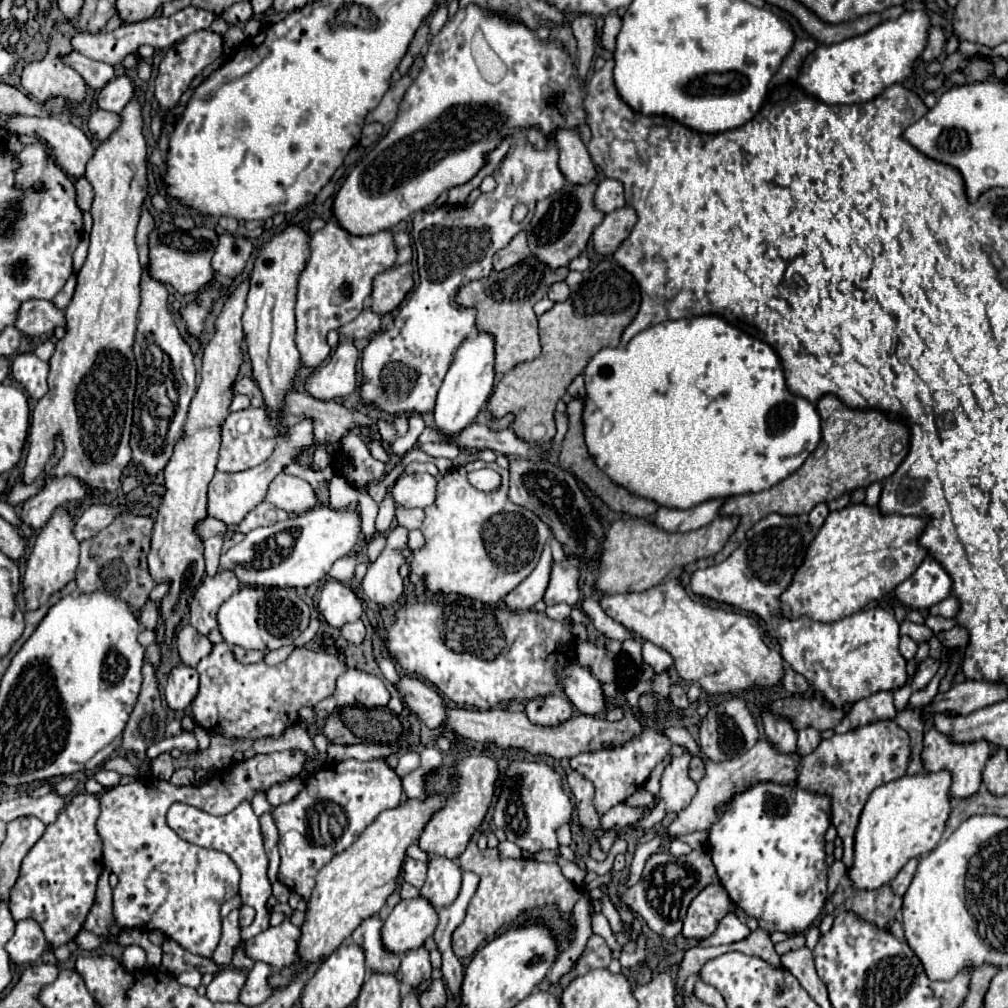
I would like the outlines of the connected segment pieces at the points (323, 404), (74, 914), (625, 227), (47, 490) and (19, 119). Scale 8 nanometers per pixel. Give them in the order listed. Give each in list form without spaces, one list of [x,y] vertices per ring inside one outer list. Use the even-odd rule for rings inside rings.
[[[300,364],[300,369],[296,374],[296,391],[294,391],[294,397],[290,397],[290,409],[286,409],[286,423],[292,427],[304,419],[312,419],[312,425],[314,425],[314,435],[318,441],[328,441],[328,443],[336,443],[344,433],[348,433],[350,429],[354,429],[356,425],[368,425],[368,427],[376,427],[378,433],[380,433],[380,439],[384,443],[394,443],[396,441],[396,429],[384,421],[378,421],[374,423],[368,415],[360,413],[360,411],[352,411],[352,409],[346,409],[344,405],[336,403],[334,400],[320,401],[320,399],[314,399],[304,388],[307,378],[311,375],[311,369],[308,369]]]
[[[74,795],[24,857],[20,877],[10,893],[10,913],[14,921],[34,919],[46,935],[50,949],[42,955],[44,963],[58,963],[54,951],[74,941],[96,901],[96,881],[102,873],[102,837],[96,831],[98,817],[100,803],[96,795]]]
[[[622,207],[604,217],[604,221],[594,229],[592,241],[594,251],[600,255],[612,255],[620,243],[630,235],[632,227],[636,225],[636,213],[632,207]]]
[[[74,477],[54,479],[44,489],[40,489],[34,497],[30,497],[20,507],[18,515],[26,525],[44,527],[56,507],[60,507],[60,505],[66,507],[76,501],[84,501],[88,497],[90,497],[90,493],[78,483],[78,479],[74,479]]]
[[[14,113],[14,115],[6,115],[6,125],[2,127],[2,131],[6,131],[8,135],[38,135],[40,139],[44,139],[48,143],[48,147],[54,151],[60,167],[74,179],[84,175],[86,163],[94,155],[94,147],[92,147],[90,139],[78,127],[74,127],[70,121],[60,119],[60,117],[26,117],[26,115]]]

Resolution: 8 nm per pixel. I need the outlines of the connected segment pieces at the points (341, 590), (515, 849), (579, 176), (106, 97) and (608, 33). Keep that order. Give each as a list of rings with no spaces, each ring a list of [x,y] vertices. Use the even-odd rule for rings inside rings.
[[[326,581],[320,599],[318,609],[328,625],[342,629],[346,623],[358,621],[362,615],[362,601],[356,597],[352,589],[342,585],[340,581]]]
[[[505,840],[498,844],[499,854],[502,858],[522,858],[521,849],[515,844],[508,840]]]
[[[560,129],[554,133],[558,147],[558,167],[568,183],[572,185],[588,185],[596,177],[596,165],[592,163],[582,139],[570,131]]]
[[[120,75],[120,77],[114,77],[106,85],[106,89],[98,93],[96,101],[100,109],[120,113],[130,103],[130,99],[134,99],[134,81],[126,75]]]
[[[610,13],[604,17],[602,46],[610,51],[614,51],[614,41],[616,41],[616,35],[620,31],[620,17],[616,13]]]

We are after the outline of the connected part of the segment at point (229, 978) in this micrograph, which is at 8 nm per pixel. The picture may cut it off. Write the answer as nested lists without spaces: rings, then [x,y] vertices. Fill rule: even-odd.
[[[222,969],[214,975],[212,983],[208,985],[206,997],[214,1003],[218,1001],[238,1001],[240,991],[246,983],[246,971],[242,969]]]

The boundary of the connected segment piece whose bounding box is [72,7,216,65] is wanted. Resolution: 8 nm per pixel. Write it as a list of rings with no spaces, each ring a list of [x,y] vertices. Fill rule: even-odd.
[[[186,7],[186,9],[180,9],[178,13],[174,13],[170,17],[162,15],[162,17],[150,17],[150,19],[140,21],[140,23],[124,23],[116,31],[100,31],[96,35],[80,33],[80,35],[74,37],[72,45],[74,45],[76,51],[80,51],[82,55],[86,55],[90,59],[104,61],[104,63],[110,63],[110,65],[120,65],[126,55],[136,53],[138,47],[144,45],[144,43],[152,45],[154,49],[166,49],[166,47],[182,41],[182,37],[186,37],[194,31],[208,29],[214,19],[216,19],[216,15],[210,13],[210,11],[204,11],[200,7]]]

